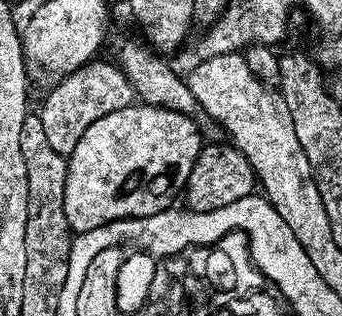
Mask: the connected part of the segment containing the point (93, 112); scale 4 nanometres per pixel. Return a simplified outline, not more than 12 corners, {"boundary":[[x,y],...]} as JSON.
{"boundary":[[91,60],[46,96],[43,133],[68,156],[95,120],[134,105],[112,61]]}

